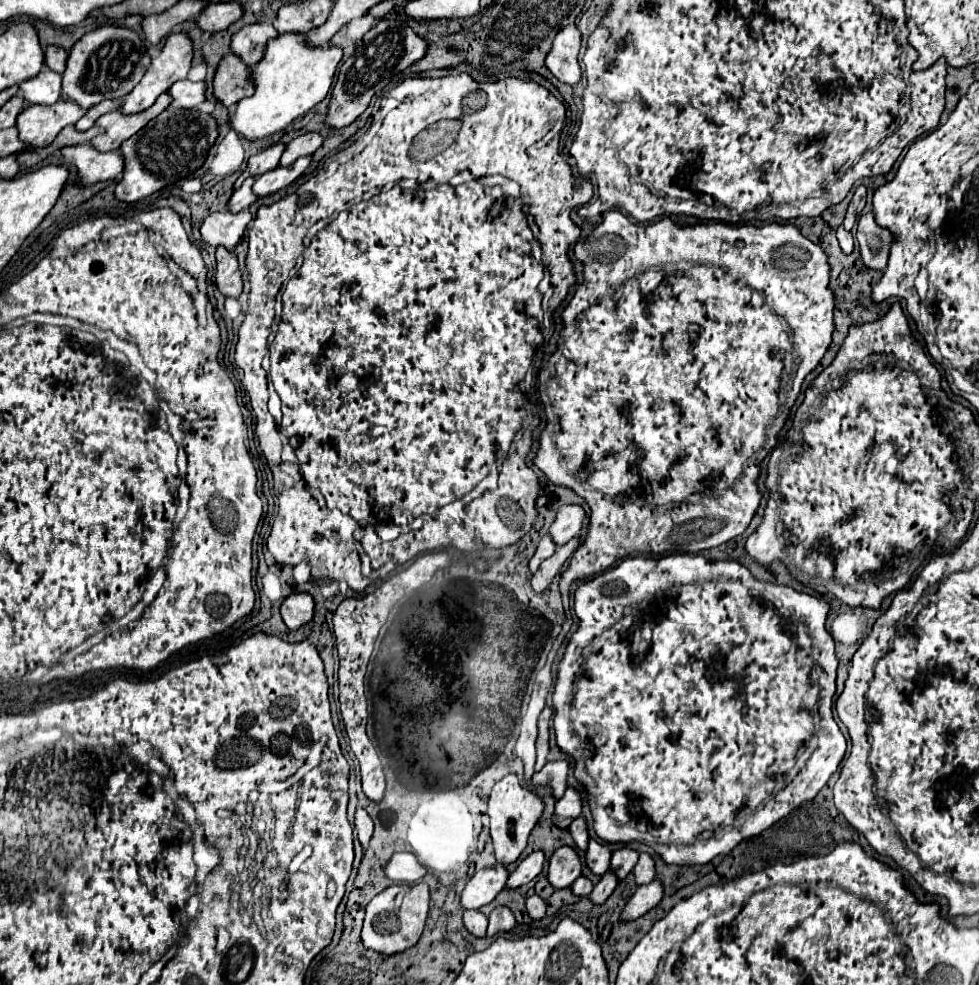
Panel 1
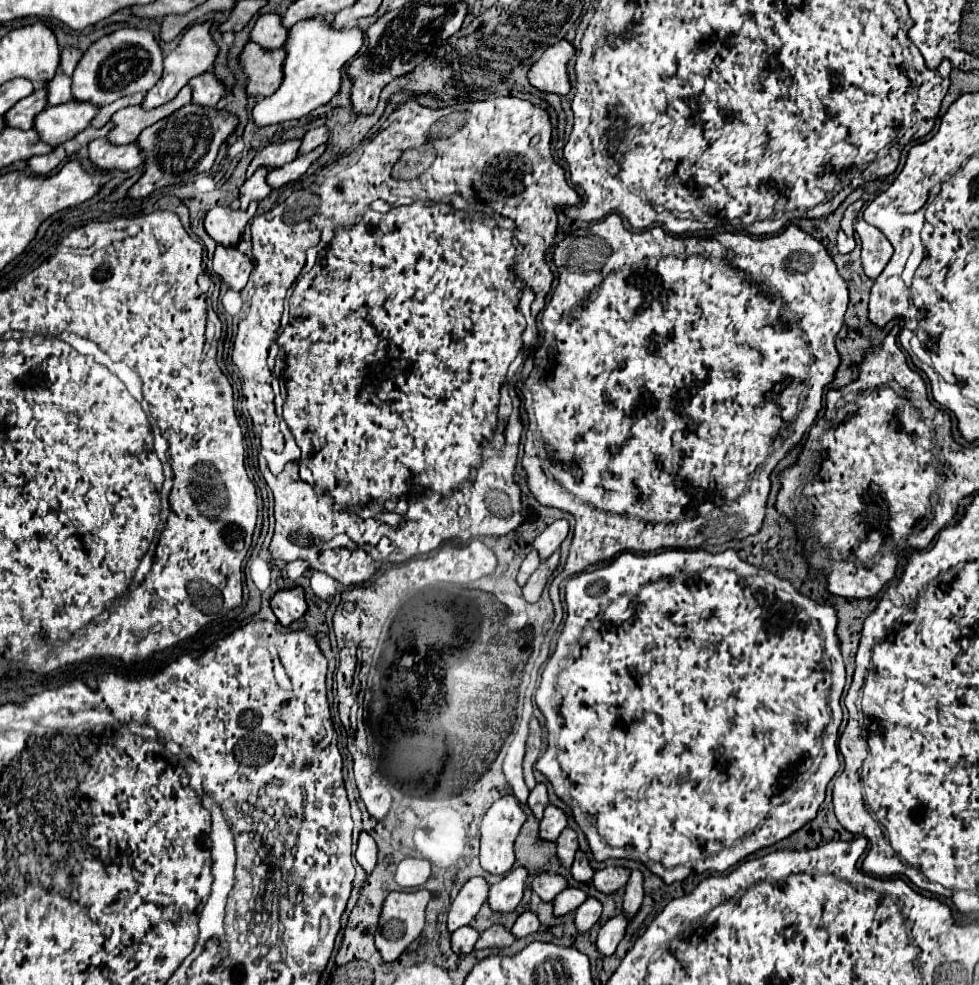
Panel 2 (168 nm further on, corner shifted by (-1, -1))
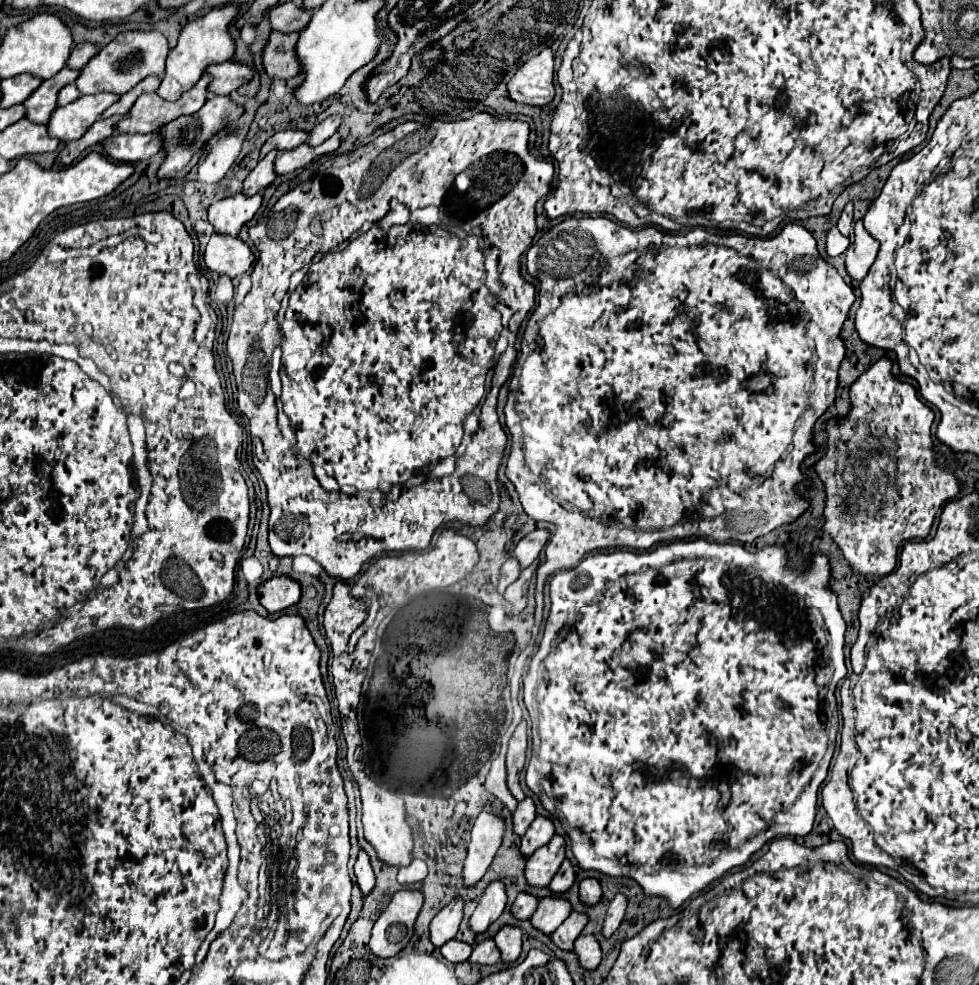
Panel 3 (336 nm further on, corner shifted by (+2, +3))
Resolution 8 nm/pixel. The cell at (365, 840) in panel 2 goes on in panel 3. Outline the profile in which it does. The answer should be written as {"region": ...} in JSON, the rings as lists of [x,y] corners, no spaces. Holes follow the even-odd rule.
{"region":[[[360,848],[358,858],[354,862],[354,874],[356,874],[356,880],[358,880],[362,894],[368,894],[374,888],[374,872],[370,866],[370,856],[362,848]]]}

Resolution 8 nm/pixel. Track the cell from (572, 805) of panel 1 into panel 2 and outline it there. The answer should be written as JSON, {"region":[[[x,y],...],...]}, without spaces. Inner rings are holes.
{"region":[[[547,806],[545,816],[539,822],[539,840],[555,842],[557,836],[565,830],[565,826],[567,826],[565,812],[555,808],[555,806]]]}

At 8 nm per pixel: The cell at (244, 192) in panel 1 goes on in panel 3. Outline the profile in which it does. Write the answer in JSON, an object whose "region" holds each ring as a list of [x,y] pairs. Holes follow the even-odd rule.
{"region":[[[268,152],[256,164],[256,168],[248,174],[248,178],[244,180],[244,190],[242,190],[244,196],[254,196],[256,192],[266,190],[276,180],[276,174],[274,174],[274,158],[276,158],[276,152]]]}

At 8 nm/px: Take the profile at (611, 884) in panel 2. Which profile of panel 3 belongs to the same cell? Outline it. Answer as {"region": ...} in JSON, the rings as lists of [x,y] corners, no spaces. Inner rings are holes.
{"region":[[[586,878],[580,882],[580,900],[586,904],[598,904],[602,898],[602,888],[596,878]]]}

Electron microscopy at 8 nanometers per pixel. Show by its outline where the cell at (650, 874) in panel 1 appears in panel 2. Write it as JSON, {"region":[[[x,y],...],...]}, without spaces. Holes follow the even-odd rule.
{"region":[[[633,870],[627,884],[625,884],[625,898],[623,898],[623,914],[633,918],[643,902],[643,874]]]}

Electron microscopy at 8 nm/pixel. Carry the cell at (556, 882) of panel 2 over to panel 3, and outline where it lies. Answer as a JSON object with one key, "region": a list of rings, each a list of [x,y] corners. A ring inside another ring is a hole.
{"region":[[[520,892],[518,898],[516,898],[516,902],[514,902],[514,906],[512,906],[512,914],[514,914],[516,918],[520,918],[520,920],[530,918],[530,916],[536,912],[538,902],[540,902],[538,896],[528,894],[528,892]]]}

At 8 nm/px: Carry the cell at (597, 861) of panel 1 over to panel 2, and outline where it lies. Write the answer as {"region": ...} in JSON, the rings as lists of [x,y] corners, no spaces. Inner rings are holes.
{"region":[[[577,852],[575,854],[575,862],[571,866],[571,876],[577,880],[577,882],[587,882],[593,878],[593,870],[589,866],[589,860],[587,860],[587,854],[585,852]]]}

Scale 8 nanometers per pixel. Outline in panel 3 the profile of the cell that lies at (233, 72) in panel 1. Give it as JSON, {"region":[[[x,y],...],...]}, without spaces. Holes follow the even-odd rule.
{"region":[[[272,32],[264,50],[262,50],[262,64],[264,70],[270,78],[280,78],[288,80],[294,78],[300,68],[296,68],[296,54],[292,48],[296,48],[298,34],[282,34],[282,32]]]}

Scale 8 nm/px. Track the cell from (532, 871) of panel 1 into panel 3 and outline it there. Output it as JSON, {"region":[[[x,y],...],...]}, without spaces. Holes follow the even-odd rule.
{"region":[[[502,880],[490,882],[470,918],[470,928],[474,932],[484,932],[504,912],[506,902],[508,902],[506,884]]]}

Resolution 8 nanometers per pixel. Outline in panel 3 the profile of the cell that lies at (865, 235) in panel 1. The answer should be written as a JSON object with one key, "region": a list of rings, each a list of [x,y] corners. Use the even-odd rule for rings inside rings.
{"region":[[[858,220],[854,226],[854,242],[850,244],[850,248],[846,252],[848,274],[854,280],[862,282],[864,276],[868,274],[870,266],[874,264],[878,250],[880,250],[880,242],[876,238],[872,238],[872,234],[864,228],[862,220]]]}

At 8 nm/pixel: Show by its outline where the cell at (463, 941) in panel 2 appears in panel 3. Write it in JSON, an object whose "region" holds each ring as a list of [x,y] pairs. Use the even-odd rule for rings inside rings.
{"region":[[[454,938],[448,944],[444,944],[444,948],[440,948],[440,952],[448,962],[464,962],[472,954],[472,946],[468,942]]]}

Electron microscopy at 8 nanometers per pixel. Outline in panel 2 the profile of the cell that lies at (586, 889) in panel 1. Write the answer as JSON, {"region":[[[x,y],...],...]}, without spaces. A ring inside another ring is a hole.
{"region":[[[567,888],[553,900],[553,916],[565,916],[573,910],[577,910],[587,900],[587,894],[579,888]]]}

